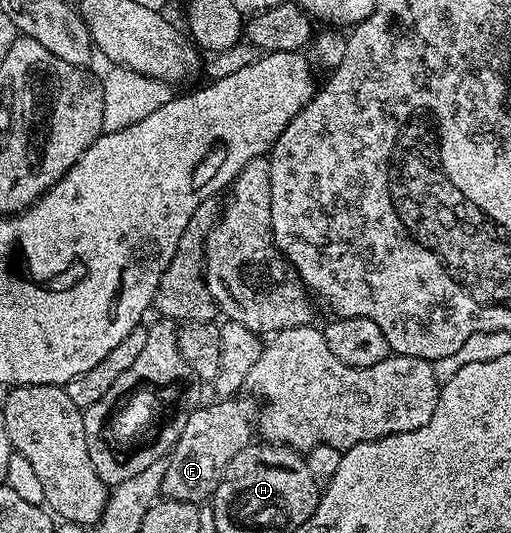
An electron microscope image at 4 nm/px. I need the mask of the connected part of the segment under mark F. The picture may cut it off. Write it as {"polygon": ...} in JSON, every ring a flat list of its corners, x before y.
{"polygon":[[237,397,235,400,216,400,220,402,212,402,209,406,197,405,196,409,192,411,190,420,186,420,186,428,166,460,168,467,161,486,163,497,197,504,207,503,211,499,230,460,234,460,234,456,238,456,238,452,242,452,242,448,253,445,252,430,254,434,254,427,258,422,258,402,255,397,247,397]]}

